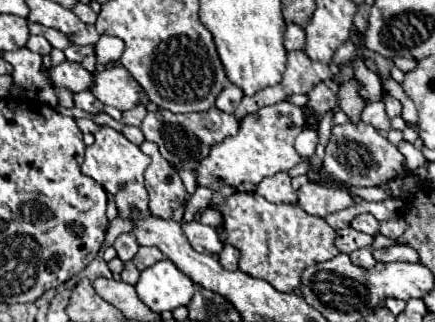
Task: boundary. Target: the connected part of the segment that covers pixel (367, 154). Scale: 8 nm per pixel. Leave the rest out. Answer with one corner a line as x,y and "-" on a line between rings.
345,122
333,126
329,144
325,148
323,158
325,170
331,178
337,178
351,186
381,186
383,178
391,178
391,174
399,174
399,166
405,166
403,154
393,146
385,136
381,136
371,124
359,122

